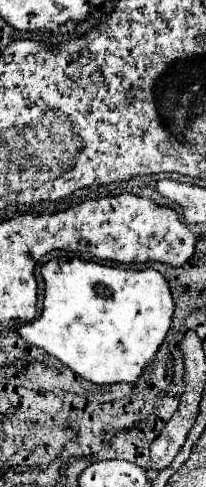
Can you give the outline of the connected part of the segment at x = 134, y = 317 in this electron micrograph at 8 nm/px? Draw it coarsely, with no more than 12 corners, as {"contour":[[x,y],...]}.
{"contour":[[41,266],[21,324],[93,384],[137,382],[171,328],[165,276]]}

